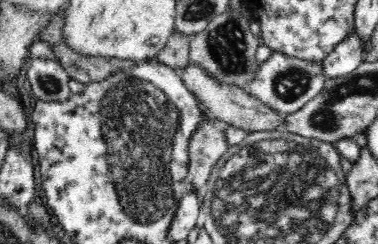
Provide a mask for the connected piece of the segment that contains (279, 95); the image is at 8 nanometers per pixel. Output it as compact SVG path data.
M270 49L270 55L264 63L259 63L252 81L248 81L248 93L255 95L264 105L281 113L294 113L314 99L323 89L326 81L322 61L308 61L292 57Z

